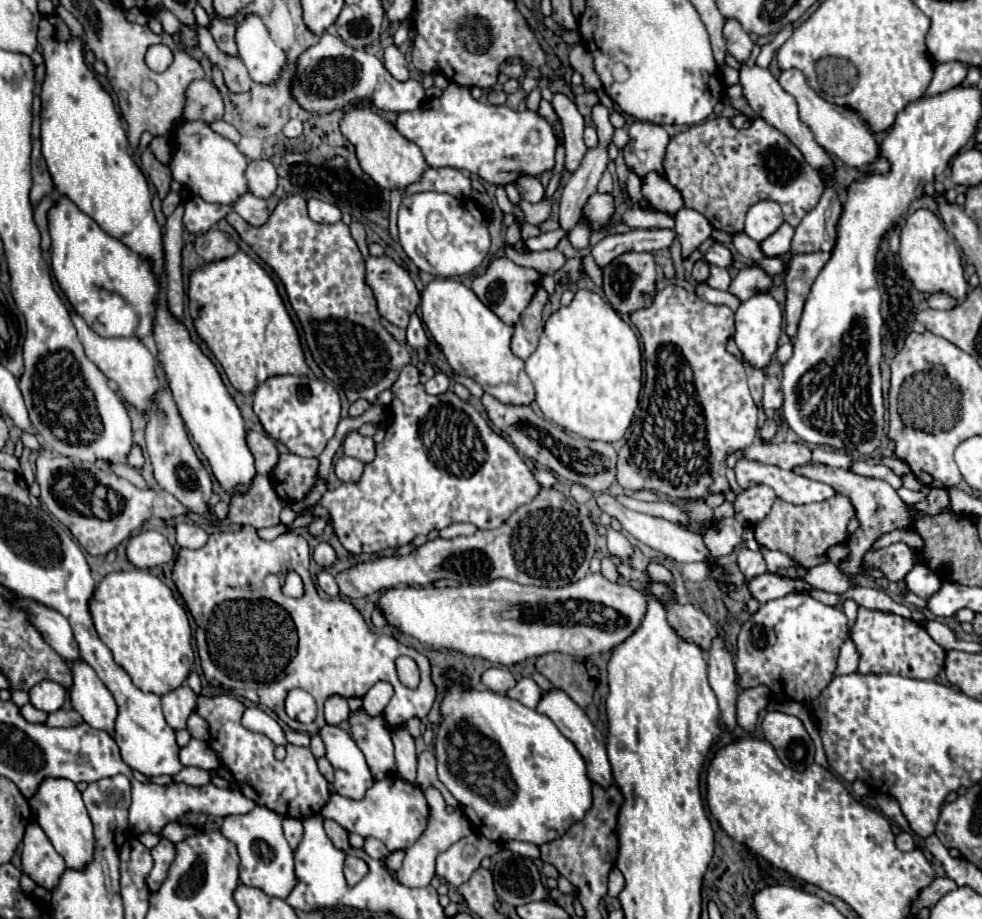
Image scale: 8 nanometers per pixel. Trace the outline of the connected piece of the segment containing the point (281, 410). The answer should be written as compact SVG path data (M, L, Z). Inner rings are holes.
M290 374L272 376L256 388L254 412L272 440L282 442L296 456L312 458L320 456L320 452L336 432L336 426L340 422L340 398L338 392L322 380Z

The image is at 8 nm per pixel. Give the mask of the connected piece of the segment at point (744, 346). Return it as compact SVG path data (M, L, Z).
M756 294L750 300L742 302L736 310L736 346L742 352L742 360L748 362L752 368L766 368L776 354L778 340L782 334L782 310L778 302L770 294Z

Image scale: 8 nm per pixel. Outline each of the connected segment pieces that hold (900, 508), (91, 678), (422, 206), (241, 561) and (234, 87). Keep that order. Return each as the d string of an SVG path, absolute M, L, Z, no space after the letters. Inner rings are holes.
M808 464L808 466L804 466L804 470L794 470L794 472L806 476L806 478L812 478L812 480L830 484L838 494L846 496L852 502L860 526L858 526L858 530L846 542L850 546L850 558L848 558L848 562L842 562L840 564L840 570L844 574L848 574L848 576L854 576L854 574L860 572L862 556L866 554L866 550L872 548L872 544L882 534L888 534L888 532L900 530L900 528L910 528L914 524L914 520L920 518L920 516L938 516L938 514L944 514L944 512L950 512L952 510L950 508L950 496L948 496L948 490L946 488L930 488L930 492L928 492L926 498L922 498L916 504L906 504L888 482L878 480L878 478L856 476L856 474L852 474L848 470L842 470L842 468L816 466L816 464Z
M74 660L70 666L74 680L70 688L72 708L92 728L108 730L108 734L112 734L112 726L116 722L116 702L110 690L84 660Z
M422 192L404 196L398 212L398 230L400 244L408 258L422 270L432 276L452 278L470 274L482 264L490 248L490 232L486 216L470 198L454 198L450 194ZM438 212L438 228L434 232L428 226L428 214Z
M242 526L238 532L214 530L202 548L178 552L178 558L176 558L176 564L172 570L172 578L174 578L178 592L182 594L184 602L186 602L196 626L198 626L194 639L206 680L212 686L220 686L226 692L232 692L236 696L244 696L256 704L270 708L288 726L292 726L298 732L308 732L310 736L318 734L320 728L326 726L322 708L324 708L324 700L328 696L334 696L334 694L340 694L344 698L364 696L378 680L386 680L394 686L394 696L390 700L390 706L386 706L386 710L384 710L384 718L386 718L388 726L392 726L392 728L402 726L412 716L418 716L420 720L424 720L436 700L436 686L430 676L428 658L424 654L416 652L414 648L400 644L392 636L370 632L362 614L352 604L348 604L340 598L332 598L332 600L320 598L320 594L310 578L308 562L310 562L310 548L308 548L308 542L304 540L304 536L300 536L296 532L284 532L278 538L274 538L272 542L264 542L256 536L256 528L252 528L252 526ZM290 570L298 572L306 584L306 594L298 600L282 594L282 586L284 586L286 574ZM402 654L414 658L420 668L420 686L416 690L408 690L404 684L400 684L400 680L396 676L394 662ZM292 688L304 688L306 692L310 692L314 696L314 700L318 704L316 722L300 724L300 722L286 716L284 700Z
M198 26L198 38L200 38L200 48L208 56L212 66L222 70L228 90L236 92L236 94L238 92L248 92L250 86L252 86L252 78L248 76L248 70L246 70L244 62L240 62L238 56L230 56L230 54L224 54L222 50L218 50L214 40L206 40L206 38L212 38L208 28Z

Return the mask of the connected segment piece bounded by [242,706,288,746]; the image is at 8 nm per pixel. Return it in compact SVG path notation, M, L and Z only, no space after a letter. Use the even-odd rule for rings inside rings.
M252 706L252 708L244 710L242 726L248 728L250 732L266 734L274 744L282 744L282 746L288 744L286 736L284 736L284 730L278 724L278 720L274 716L270 716L268 712L264 712L262 708L258 708L258 706Z

